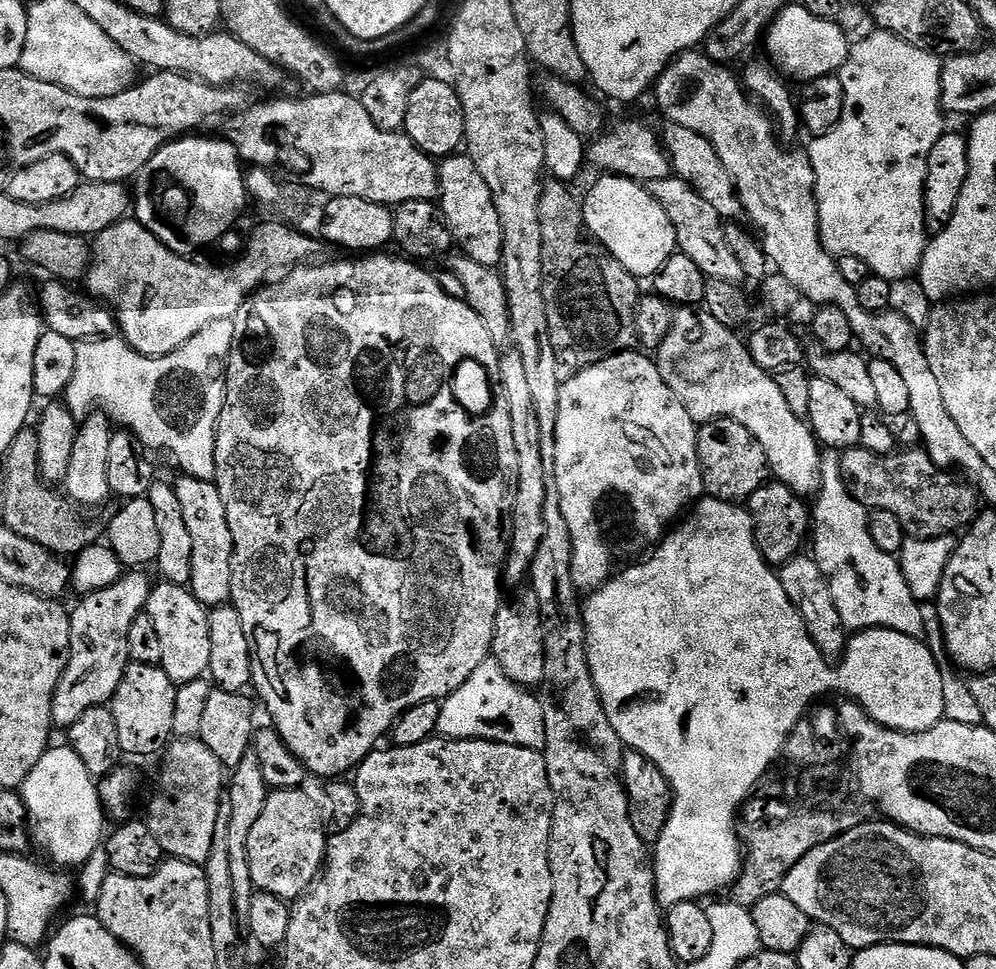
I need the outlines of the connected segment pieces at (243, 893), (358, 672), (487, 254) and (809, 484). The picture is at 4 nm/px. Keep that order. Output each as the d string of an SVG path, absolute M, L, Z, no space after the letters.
M249 750L246 758L237 768L231 769L230 779L226 784L226 828L228 824L228 836L226 843L230 850L230 871L233 882L234 902L237 913L247 913L250 906L250 898L254 891L250 878L250 862L248 861L248 839L250 830L254 830L254 822L262 815L262 809L266 807L266 798L270 789L266 778L262 778L262 766L258 754Z
M364 254L359 258L332 260L329 264L308 262L281 275L275 282L256 289L249 296L248 301L240 307L234 317L234 342L228 355L228 374L224 381L224 405L216 427L216 479L214 483L218 494L222 494L222 502L226 502L226 522L230 522L230 534L234 542L231 603L238 610L242 618L242 626L246 626L248 641L252 643L252 684L260 691L260 696L264 699L269 714L276 719L273 721L278 734L313 777L347 777L349 773L359 768L361 762L379 745L376 743L383 736L385 739L391 733L396 719L406 710L410 710L410 706L418 706L418 702L427 700L443 701L444 697L454 694L454 690L458 690L462 682L466 682L466 678L470 678L470 674L474 674L474 670L478 670L478 666L482 666L482 662L491 657L494 622L502 607L500 588L502 589L504 561L508 558L506 525L512 515L516 491L518 450L514 450L514 434L510 431L510 406L506 406L506 394L502 390L500 381L501 349L494 342L494 338L490 338L490 330L486 330L486 322L482 322L479 314L463 299L446 294L446 291L439 285L437 277L424 269L427 267L400 254L384 255L388 254Z
M466 154L445 157L439 161L438 167L440 169L438 203L441 212L444 213L444 221L452 231L455 247L463 255L474 258L474 262L487 268L496 268L500 264L504 250L502 218L498 218L490 186L486 186L486 178L478 174L478 166L474 166L472 158Z
M692 306L681 307L676 312L670 334L660 343L658 349L662 378L666 386L670 386L678 402L686 406L690 418L697 425L707 424L710 420L733 420L746 426L746 430L750 430L750 434L758 438L768 459L771 475L800 496L815 497L820 491L821 445L807 423L798 414L794 414L794 410L790 410L782 390L778 390L775 375L764 372L762 366L758 366L758 362L754 362L754 358L748 353L747 343L736 336L739 335L733 329L722 326L722 322L717 322L708 311L697 310Z

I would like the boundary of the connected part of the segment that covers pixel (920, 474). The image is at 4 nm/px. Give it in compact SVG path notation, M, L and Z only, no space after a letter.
M859 446L849 448L840 456L840 473L848 492L863 508L894 514L902 522L905 533L914 540L959 533L978 515L975 487L963 479L955 480L951 471L939 468L920 446L905 452L897 450L888 456L879 456Z

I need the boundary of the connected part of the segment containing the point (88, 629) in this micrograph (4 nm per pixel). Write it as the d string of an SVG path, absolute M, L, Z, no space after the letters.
M144 570L125 571L118 582L87 593L81 599L84 601L71 609L70 658L52 703L52 723L57 729L67 730L86 710L107 705L118 690L130 663L130 626L134 626L134 618L147 609L154 587L146 573Z

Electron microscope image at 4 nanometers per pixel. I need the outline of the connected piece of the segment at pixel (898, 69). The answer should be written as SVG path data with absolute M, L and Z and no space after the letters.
M872 30L865 40L860 40L857 44L855 41L851 45L848 61L844 63L844 67L838 73L844 87L844 113L838 126L834 126L825 136L815 137L811 141L812 150L808 152L809 159L812 161L812 169L816 175L816 205L820 210L820 237L825 250L837 258L841 256L862 258L862 262L866 262L866 266L870 266L874 276L881 276L893 282L904 280L907 276L915 277L919 273L924 252L928 249L930 233L924 225L924 183L928 173L930 150L934 150L934 142L938 142L938 138L946 131L946 125L944 125L946 113L940 102L940 79L943 70L944 65L937 53L918 50L914 46L910 46L910 42L902 42L902 38L889 32Z

